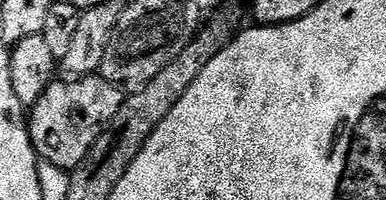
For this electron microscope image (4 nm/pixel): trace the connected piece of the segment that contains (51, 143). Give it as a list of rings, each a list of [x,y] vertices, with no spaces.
[[[99,75],[60,80],[53,80],[42,99],[31,106],[28,133],[40,161],[49,161],[54,167],[71,171],[86,159],[90,147],[94,147],[104,128],[112,122],[114,115],[118,115],[126,93]]]

